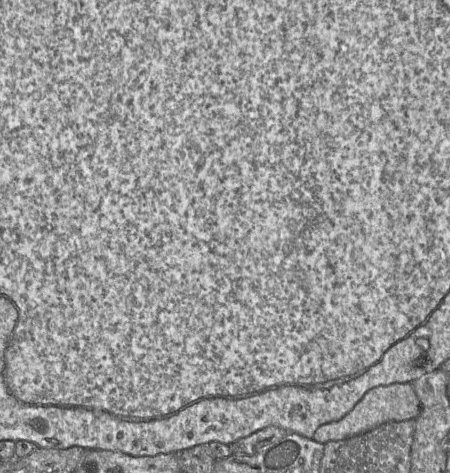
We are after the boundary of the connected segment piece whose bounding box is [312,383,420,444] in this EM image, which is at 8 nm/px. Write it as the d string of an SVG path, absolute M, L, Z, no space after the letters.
M393 383L370 389L355 407L342 419L321 425L314 433L313 440L321 444L343 440L388 422L416 419L420 413L420 401L411 383Z

